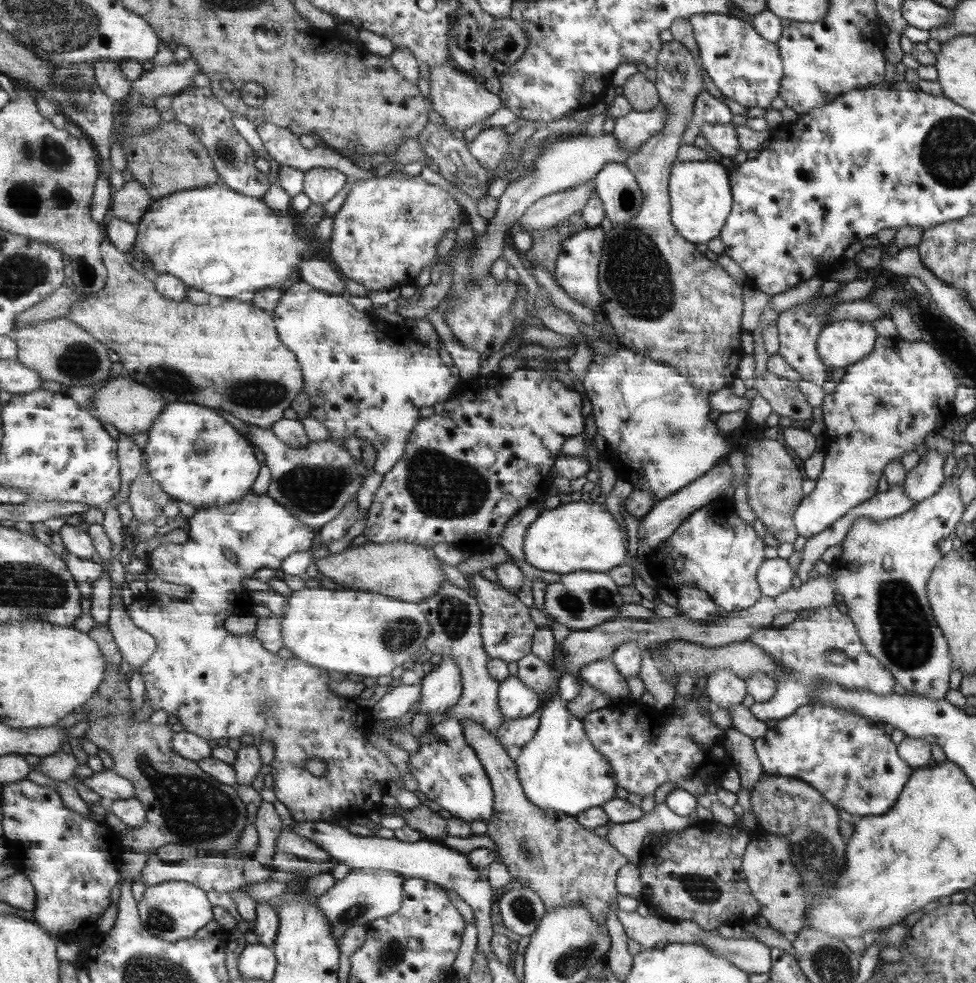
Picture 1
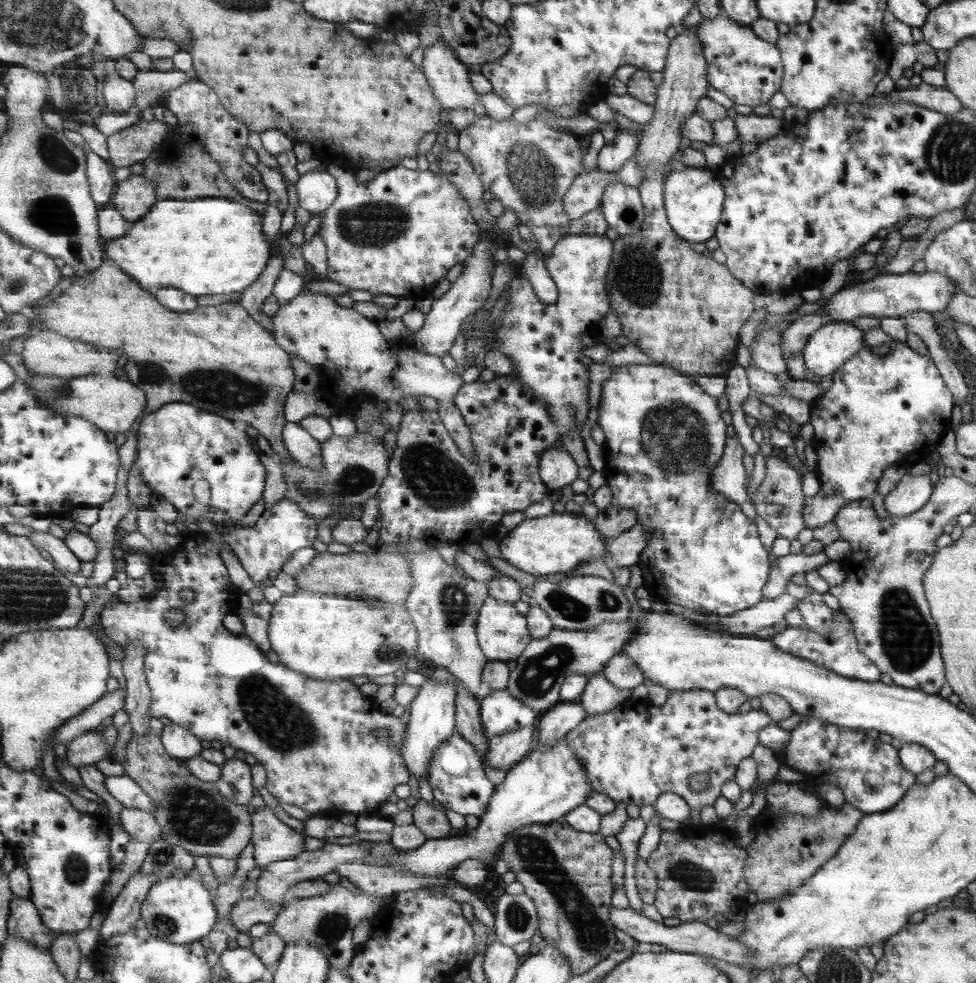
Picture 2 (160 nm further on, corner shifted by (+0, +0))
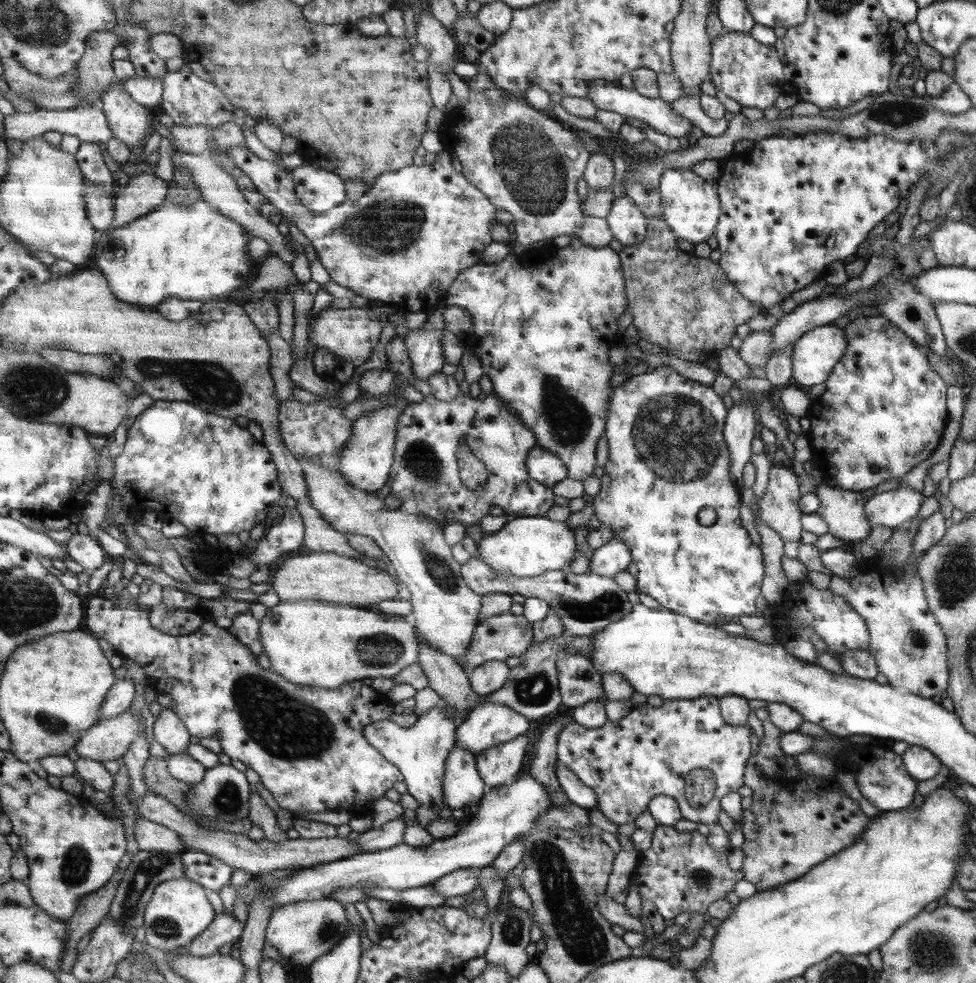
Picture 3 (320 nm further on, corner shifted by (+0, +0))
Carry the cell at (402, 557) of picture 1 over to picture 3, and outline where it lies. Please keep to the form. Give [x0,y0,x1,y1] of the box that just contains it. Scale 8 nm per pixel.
[271,552,397,609]

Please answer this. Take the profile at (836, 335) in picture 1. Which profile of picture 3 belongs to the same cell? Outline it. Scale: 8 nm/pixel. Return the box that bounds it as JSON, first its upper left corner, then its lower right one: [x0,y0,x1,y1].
[791,325,846,389]

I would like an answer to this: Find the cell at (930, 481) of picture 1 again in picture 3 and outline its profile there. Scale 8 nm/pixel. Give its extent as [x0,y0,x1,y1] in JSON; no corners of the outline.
[863,487,923,529]

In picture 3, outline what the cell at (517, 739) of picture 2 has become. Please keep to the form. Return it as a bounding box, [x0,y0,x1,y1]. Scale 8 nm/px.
[477,735,527,788]

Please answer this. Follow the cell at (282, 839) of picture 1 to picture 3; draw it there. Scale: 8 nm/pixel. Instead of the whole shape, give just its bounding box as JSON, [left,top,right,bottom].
[250,787,288,843]

